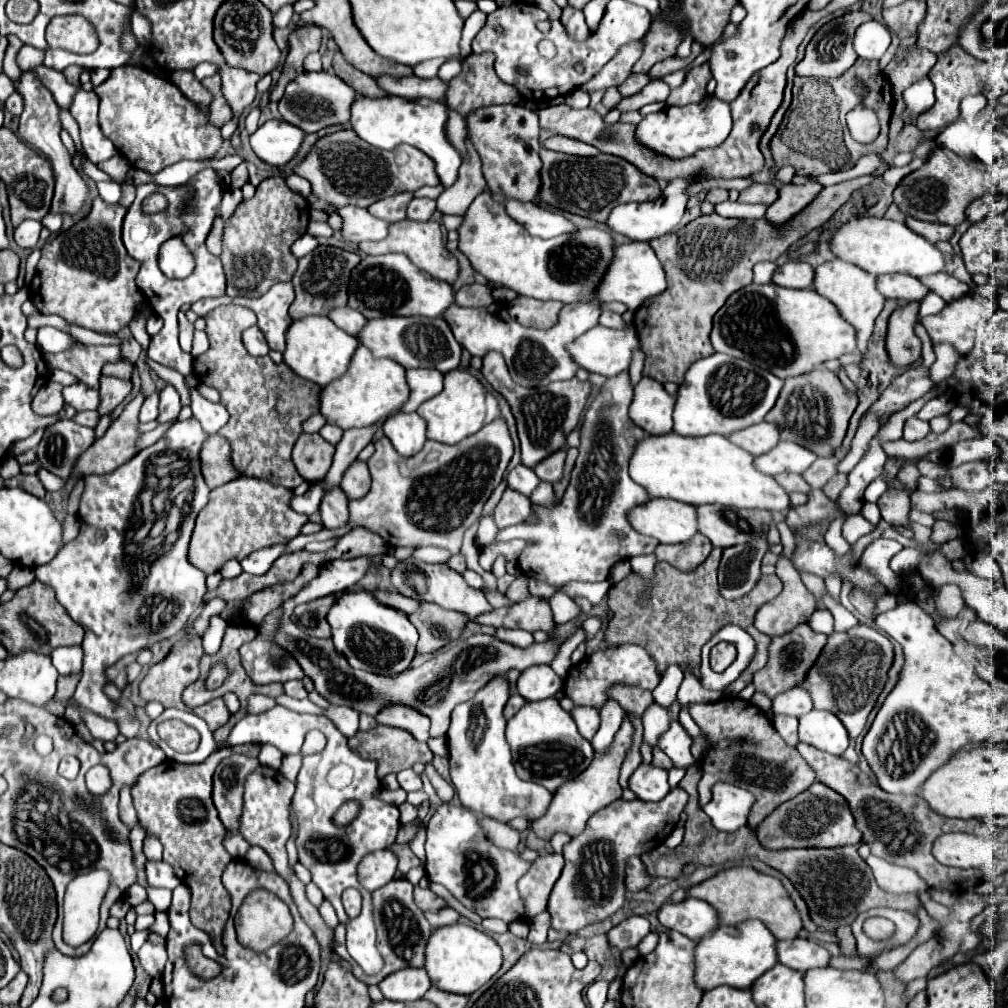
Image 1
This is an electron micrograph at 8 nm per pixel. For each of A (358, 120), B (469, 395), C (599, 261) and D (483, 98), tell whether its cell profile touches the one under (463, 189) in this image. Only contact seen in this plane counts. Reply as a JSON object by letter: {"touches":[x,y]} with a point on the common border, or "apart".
{"A":{"touches":[457,175]},"B":"apart","C":{"touches":[473,200]},"D":"apart"}

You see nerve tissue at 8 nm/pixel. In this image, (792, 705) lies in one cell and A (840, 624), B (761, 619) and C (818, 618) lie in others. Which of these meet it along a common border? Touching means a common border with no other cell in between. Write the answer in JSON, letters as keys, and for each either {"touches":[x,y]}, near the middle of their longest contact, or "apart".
{"A":"apart","B":"apart","C":"apart"}

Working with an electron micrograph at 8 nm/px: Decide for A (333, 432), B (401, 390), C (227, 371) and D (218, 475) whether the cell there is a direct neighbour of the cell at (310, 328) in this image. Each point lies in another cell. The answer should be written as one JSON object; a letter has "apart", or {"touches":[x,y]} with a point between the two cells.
{"A":"apart","B":{"touches":[344,371]},"C":{"touches":[300,375]},"D":"apart"}

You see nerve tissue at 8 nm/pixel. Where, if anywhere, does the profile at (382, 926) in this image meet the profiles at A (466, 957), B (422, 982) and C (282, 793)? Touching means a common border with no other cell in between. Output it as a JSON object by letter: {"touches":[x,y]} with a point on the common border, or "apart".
{"A":{"touches":[425,947]},"B":{"touches":[400,969]},"C":{"touches":[333,937]}}

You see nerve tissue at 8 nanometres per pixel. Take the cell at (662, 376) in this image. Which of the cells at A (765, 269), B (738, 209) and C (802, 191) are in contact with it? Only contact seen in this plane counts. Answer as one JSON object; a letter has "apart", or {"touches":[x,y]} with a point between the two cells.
{"A":{"touches":[760,261]},"B":{"touches":[737,217]},"C":{"touches":[795,214]}}

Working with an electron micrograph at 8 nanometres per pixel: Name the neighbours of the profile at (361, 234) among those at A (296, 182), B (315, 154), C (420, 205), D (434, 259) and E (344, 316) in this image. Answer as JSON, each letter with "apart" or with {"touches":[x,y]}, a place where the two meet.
{"A":"apart","B":{"touches":[351,204]},"C":"apart","D":{"touches":[377,240]},"E":"apart"}

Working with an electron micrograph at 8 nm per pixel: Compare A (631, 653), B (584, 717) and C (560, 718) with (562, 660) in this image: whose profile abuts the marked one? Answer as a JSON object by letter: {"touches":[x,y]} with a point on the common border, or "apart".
{"A":{"touches":[567,672]},"B":"apart","C":"apart"}

